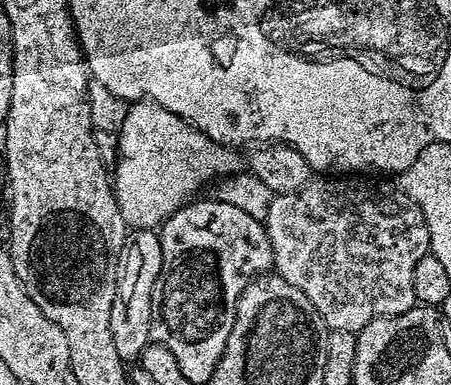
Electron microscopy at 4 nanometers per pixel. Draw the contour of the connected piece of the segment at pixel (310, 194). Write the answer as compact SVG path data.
M350 175L345 179L311 179L292 194L271 200L264 220L268 243L272 243L273 272L292 287L304 291L322 317L327 330L339 329L357 334L378 317L395 317L414 308L412 275L416 263L430 253L428 223L412 199L390 179L367 179Z

